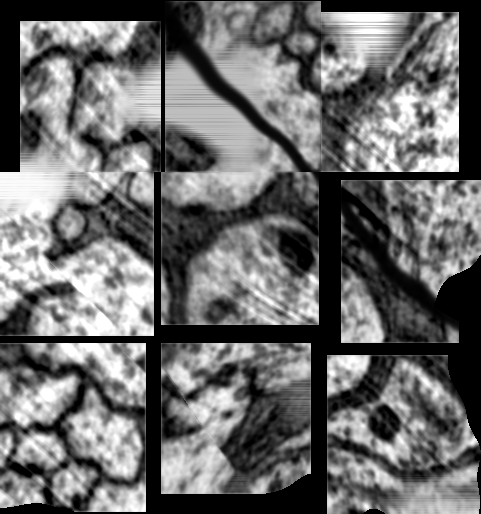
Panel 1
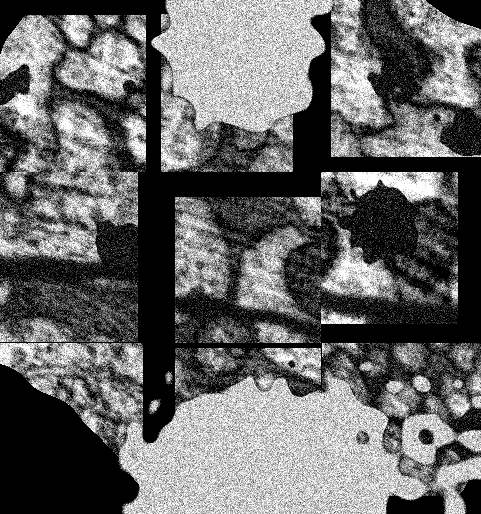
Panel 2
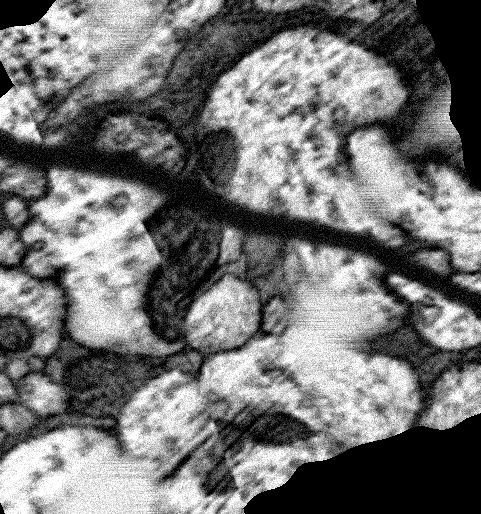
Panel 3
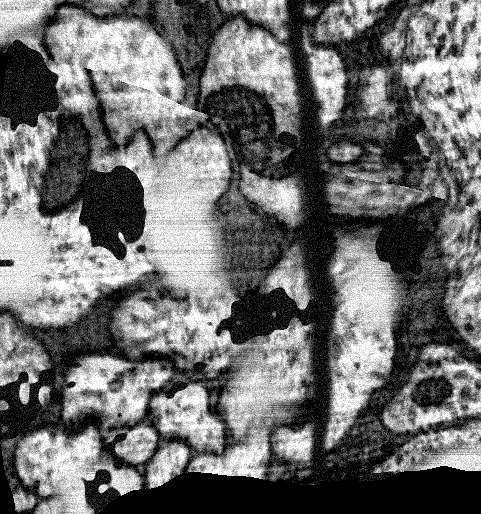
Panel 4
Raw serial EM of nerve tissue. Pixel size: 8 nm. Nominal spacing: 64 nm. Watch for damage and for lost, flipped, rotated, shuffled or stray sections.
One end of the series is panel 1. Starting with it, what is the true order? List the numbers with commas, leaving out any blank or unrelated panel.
1, 3, 2, 4

